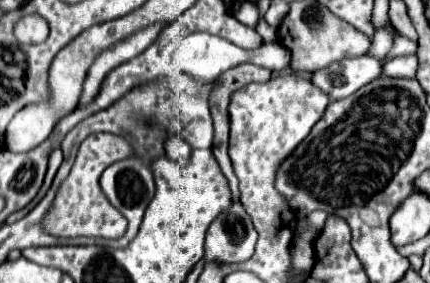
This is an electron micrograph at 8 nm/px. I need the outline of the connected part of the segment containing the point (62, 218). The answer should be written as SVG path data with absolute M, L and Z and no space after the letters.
M111 133L89 135L79 147L79 155L75 159L75 165L73 165L69 177L63 181L63 185L57 191L51 213L45 219L47 231L51 231L53 235L59 235L59 237L77 237L77 235L105 237L105 239L121 237L127 229L125 217L115 207L111 207L111 203L103 195L103 191L99 187L99 177L111 163L129 157L131 155L129 151L131 151L131 147L123 137L117 137Z

